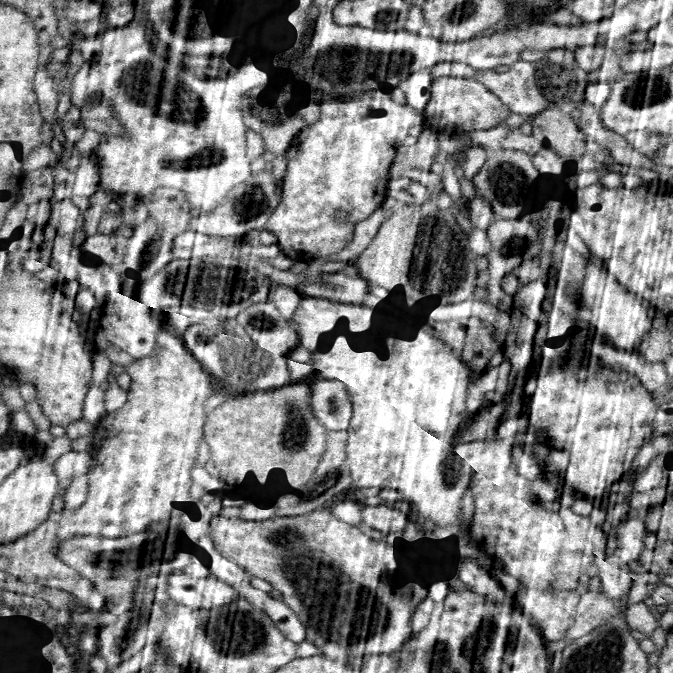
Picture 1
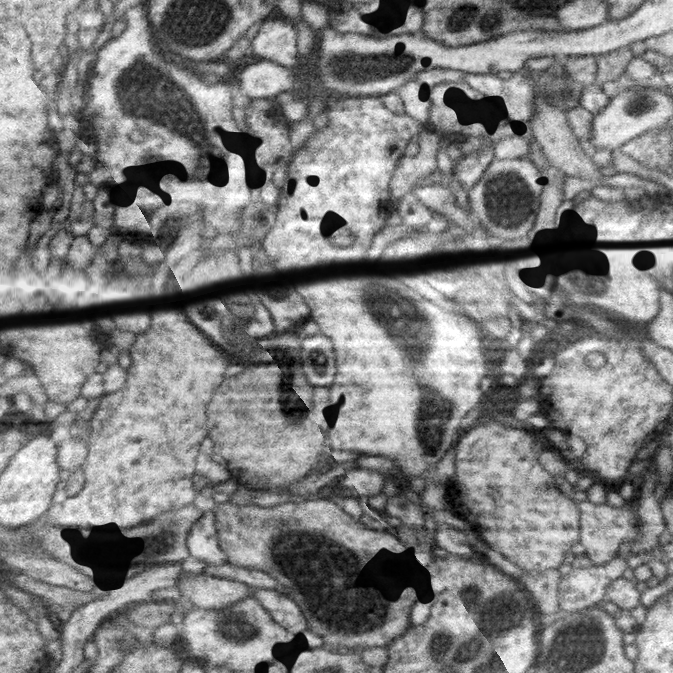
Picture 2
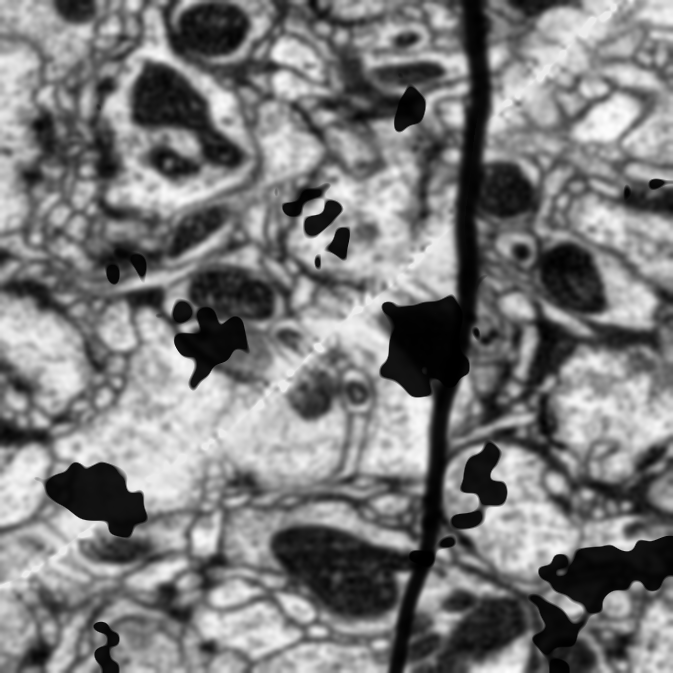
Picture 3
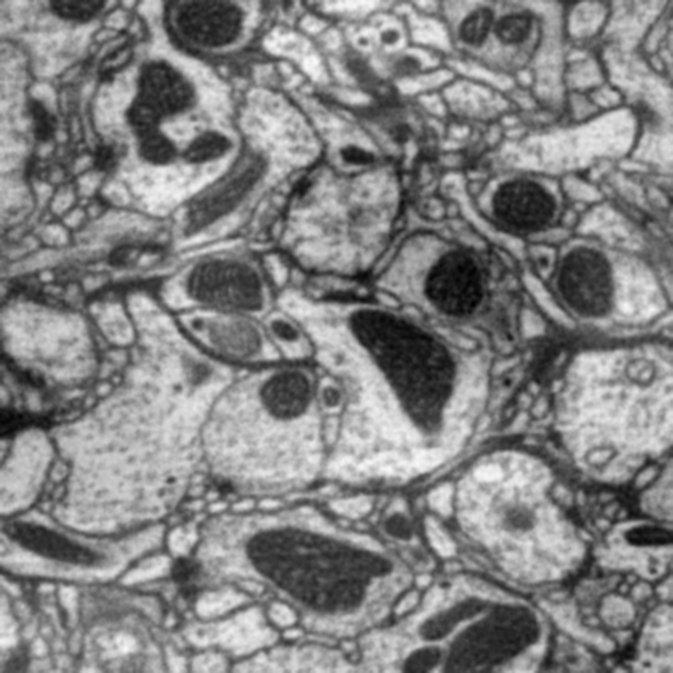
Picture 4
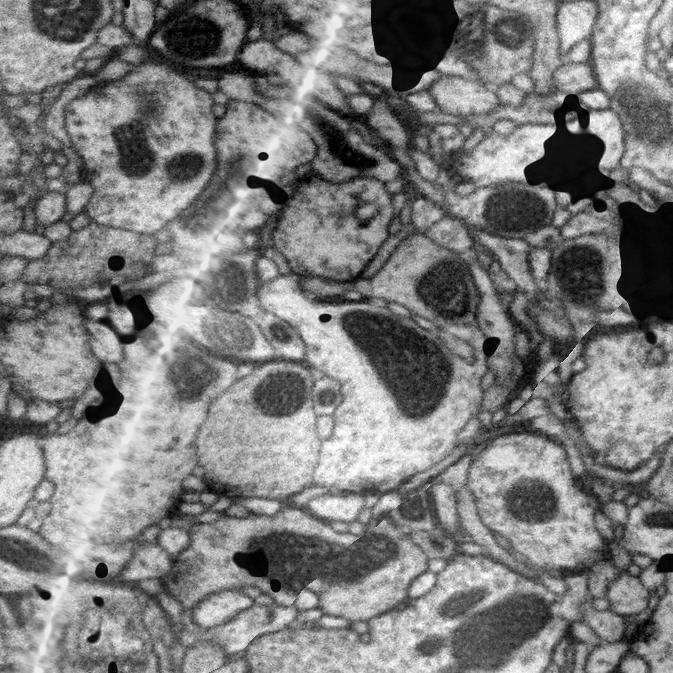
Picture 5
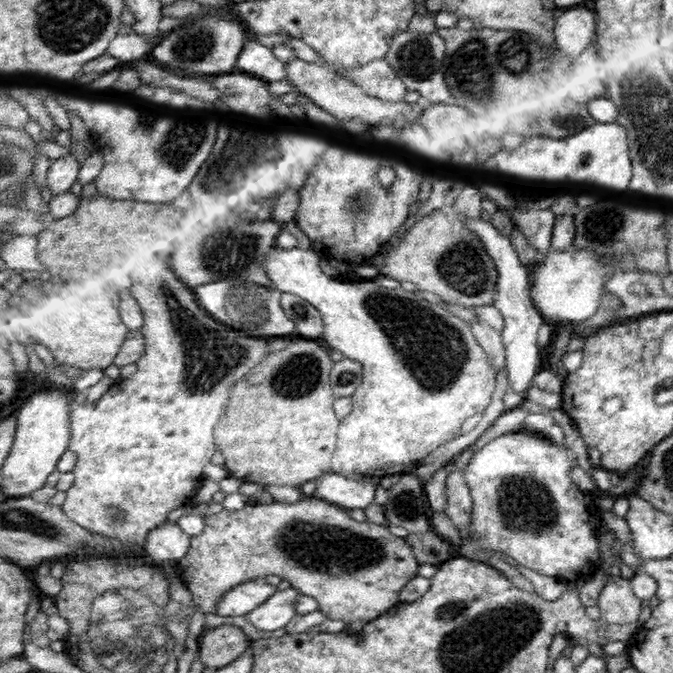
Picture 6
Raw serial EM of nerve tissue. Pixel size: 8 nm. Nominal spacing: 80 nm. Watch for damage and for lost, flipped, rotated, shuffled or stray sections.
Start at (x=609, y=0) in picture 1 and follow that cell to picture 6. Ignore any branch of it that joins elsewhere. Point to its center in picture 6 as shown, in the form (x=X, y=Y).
(x=576, y=30)

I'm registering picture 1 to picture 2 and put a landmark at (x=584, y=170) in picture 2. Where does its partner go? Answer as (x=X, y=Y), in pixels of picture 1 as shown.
(x=584, y=160)

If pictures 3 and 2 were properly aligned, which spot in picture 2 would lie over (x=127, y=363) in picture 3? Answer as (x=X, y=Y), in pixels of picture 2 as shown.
(x=137, y=343)

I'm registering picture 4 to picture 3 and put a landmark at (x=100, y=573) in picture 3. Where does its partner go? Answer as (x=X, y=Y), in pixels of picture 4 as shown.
(x=84, y=579)

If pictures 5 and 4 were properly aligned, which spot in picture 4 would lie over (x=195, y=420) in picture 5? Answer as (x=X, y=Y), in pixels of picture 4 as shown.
(x=203, y=419)

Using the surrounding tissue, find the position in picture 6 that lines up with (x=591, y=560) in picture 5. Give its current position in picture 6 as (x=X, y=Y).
(x=585, y=565)

